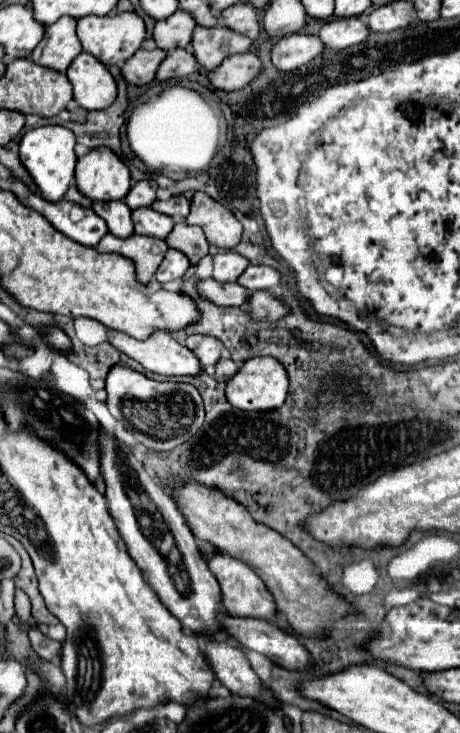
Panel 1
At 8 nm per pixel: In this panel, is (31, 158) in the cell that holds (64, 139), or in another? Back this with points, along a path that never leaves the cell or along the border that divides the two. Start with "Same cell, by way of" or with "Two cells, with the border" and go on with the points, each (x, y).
Same cell, by way of (48, 149)

